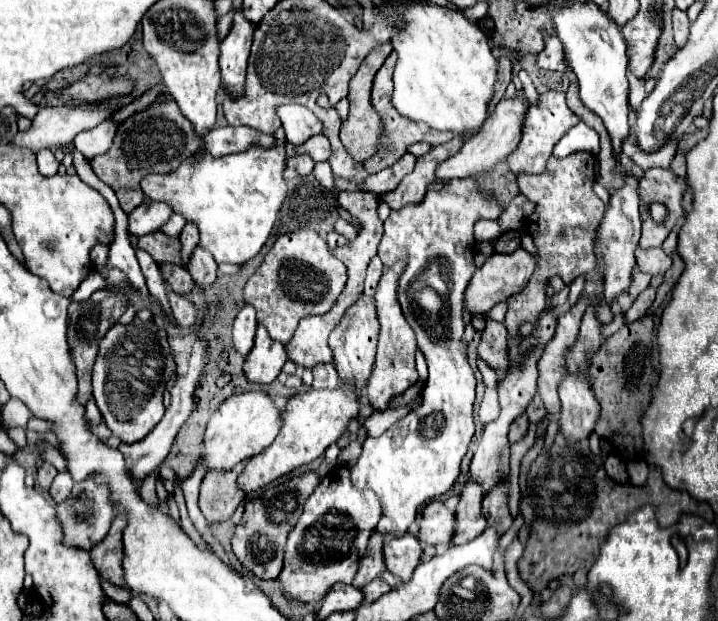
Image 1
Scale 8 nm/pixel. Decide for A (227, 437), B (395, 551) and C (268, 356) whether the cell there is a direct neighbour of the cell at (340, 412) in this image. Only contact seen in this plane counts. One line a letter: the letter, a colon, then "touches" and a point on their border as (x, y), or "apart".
A: touches (274, 438)
B: apart
C: apart

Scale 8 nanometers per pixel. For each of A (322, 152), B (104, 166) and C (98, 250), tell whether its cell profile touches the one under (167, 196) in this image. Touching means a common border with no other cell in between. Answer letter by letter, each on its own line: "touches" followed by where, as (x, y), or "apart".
A: touches (285, 149)
B: touches (162, 172)
C: apart

